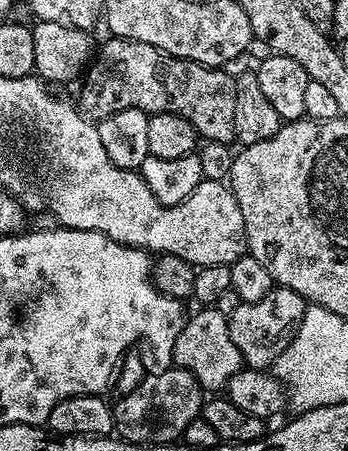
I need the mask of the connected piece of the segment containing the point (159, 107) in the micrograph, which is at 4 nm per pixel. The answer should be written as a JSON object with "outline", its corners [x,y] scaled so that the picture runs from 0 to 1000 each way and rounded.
{"outline":[[[316,82],[293,102],[279,102],[276,124],[256,137],[253,151],[244,155],[241,169],[233,173],[236,200],[218,213],[221,239],[244,259],[256,259],[261,268],[279,273],[310,264],[310,255],[333,255],[333,246],[368,246],[371,242],[399,242],[417,251],[503,251],[529,264],[540,264],[540,273],[552,273],[552,282],[563,282],[572,306],[592,313],[618,313],[621,317],[644,317],[661,322],[675,310],[672,293],[678,290],[678,177],[670,169],[649,164],[652,155],[638,149],[612,144],[578,144],[560,135],[540,131],[517,131],[483,122],[471,113],[460,113],[448,104],[437,104],[437,95],[402,95],[399,91],[371,91],[353,82]]]}

